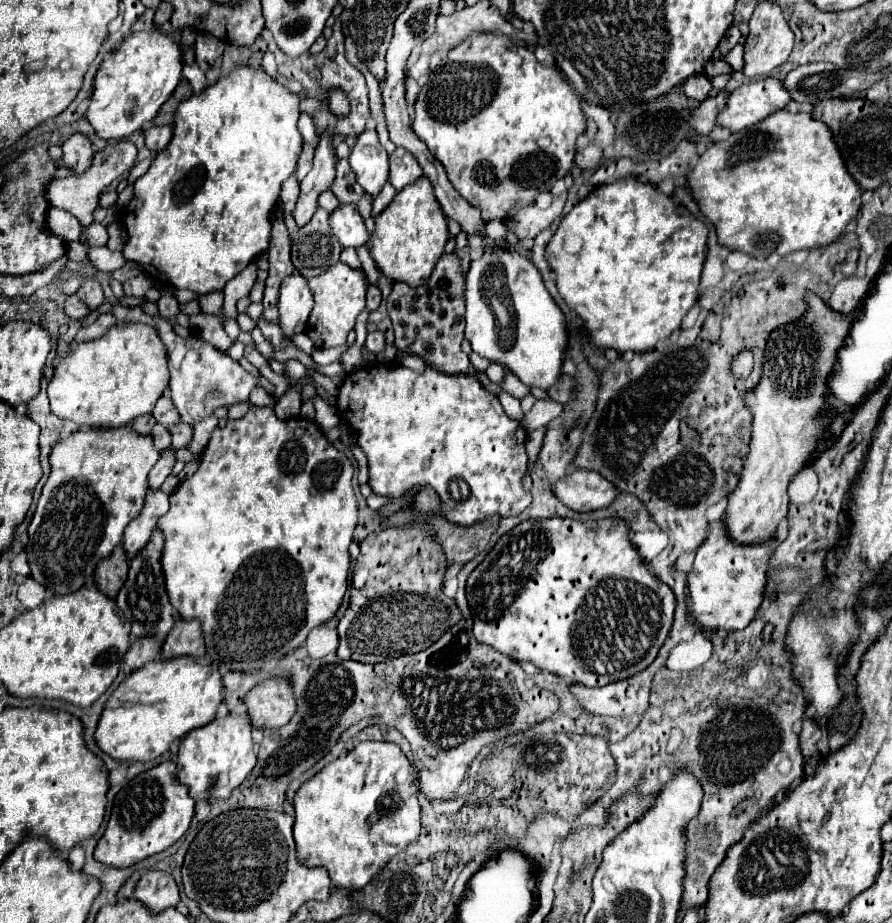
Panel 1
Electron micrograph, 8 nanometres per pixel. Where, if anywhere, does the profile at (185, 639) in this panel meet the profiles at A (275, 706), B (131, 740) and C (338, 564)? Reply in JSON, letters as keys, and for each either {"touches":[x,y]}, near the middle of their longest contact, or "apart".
{"A":"apart","B":{"touches":[182,656]},"C":{"touches":[201,631]}}

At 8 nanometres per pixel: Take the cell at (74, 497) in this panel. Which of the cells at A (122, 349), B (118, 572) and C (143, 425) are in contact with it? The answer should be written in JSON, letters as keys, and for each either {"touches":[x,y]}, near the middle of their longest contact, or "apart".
{"A":{"touches":[104,428]},"B":{"touches":[103,559]},"C":{"touches":[138,434]}}

